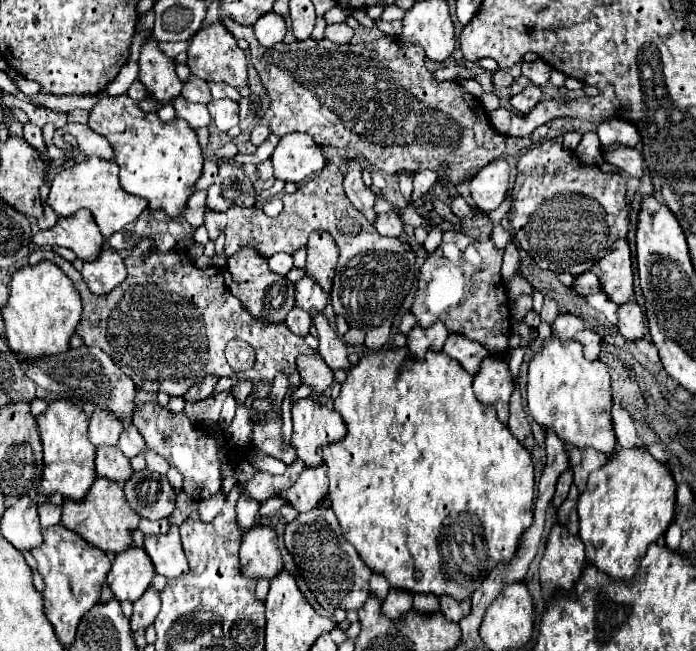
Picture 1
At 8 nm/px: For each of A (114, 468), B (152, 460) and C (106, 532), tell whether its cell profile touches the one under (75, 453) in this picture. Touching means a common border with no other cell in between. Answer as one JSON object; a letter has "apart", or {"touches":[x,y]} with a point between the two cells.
{"A":{"touches":[94,463]},"B":"apart","C":{"touches":[86,494]}}

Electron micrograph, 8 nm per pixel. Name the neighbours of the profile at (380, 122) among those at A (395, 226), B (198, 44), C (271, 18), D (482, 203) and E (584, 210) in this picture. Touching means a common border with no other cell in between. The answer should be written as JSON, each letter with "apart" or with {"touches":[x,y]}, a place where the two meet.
{"A":"apart","B":{"touches":[229,31]},"C":{"touches":[259,41]},"D":{"touches":[486,165]},"E":{"touches":[532,146]}}

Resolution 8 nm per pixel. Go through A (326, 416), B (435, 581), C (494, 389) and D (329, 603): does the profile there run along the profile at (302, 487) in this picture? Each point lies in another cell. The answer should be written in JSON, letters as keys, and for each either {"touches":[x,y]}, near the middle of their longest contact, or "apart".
{"A":{"touches":[313,467]},"B":{"touches":[328,477]},"C":"apart","D":{"touches":[310,510]}}

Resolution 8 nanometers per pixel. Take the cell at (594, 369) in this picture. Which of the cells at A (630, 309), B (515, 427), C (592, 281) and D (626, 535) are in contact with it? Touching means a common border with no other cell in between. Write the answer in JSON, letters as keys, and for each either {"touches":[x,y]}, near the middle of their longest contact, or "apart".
{"A":"apart","B":{"touches":[528,415]},"C":"apart","D":{"touches":[614,454]}}

